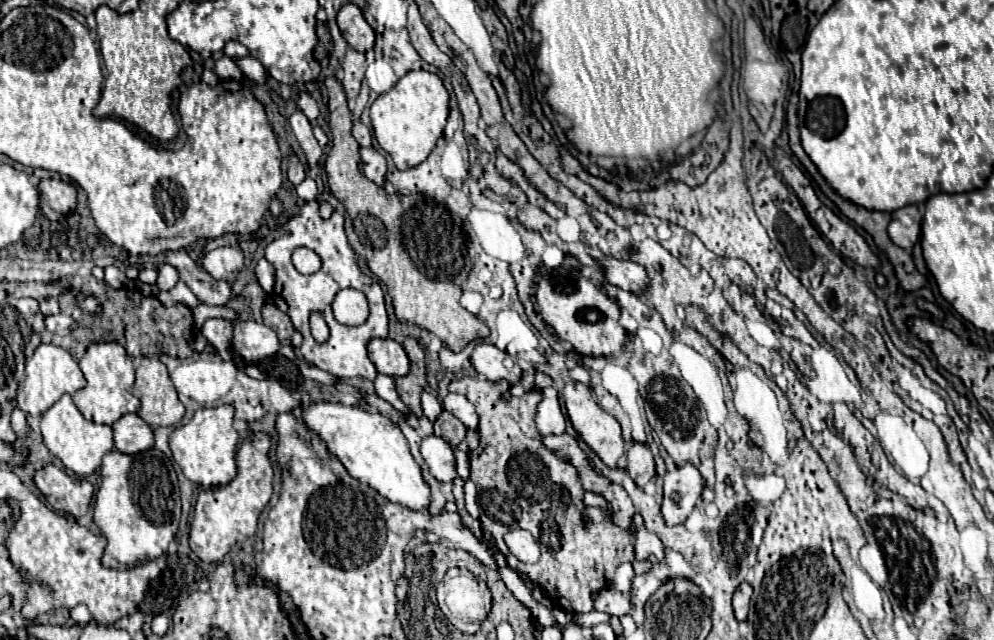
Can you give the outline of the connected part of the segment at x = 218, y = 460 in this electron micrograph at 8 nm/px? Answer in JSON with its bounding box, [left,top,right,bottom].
[170,406,238,490]

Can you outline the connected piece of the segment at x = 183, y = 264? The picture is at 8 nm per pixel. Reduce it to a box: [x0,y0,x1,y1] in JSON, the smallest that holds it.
[164,250,230,304]

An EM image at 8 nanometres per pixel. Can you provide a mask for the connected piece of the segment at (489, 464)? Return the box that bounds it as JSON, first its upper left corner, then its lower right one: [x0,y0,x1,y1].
[448,374,652,614]

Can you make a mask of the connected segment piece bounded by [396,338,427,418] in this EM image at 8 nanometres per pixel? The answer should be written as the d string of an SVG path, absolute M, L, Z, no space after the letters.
M406 338L404 340L404 350L410 358L410 372L406 376L396 378L396 388L400 394L400 400L408 406L408 410L412 414L416 414L418 418L422 416L422 408L420 408L420 394L427 384L426 366L424 366L424 348L416 342L416 338Z

